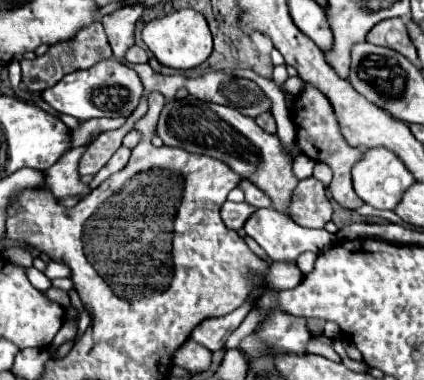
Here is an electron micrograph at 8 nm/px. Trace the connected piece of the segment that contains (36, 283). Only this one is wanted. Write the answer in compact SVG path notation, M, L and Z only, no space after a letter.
M27 267L27 275L29 275L29 281L31 281L31 285L35 287L35 289L39 289L39 291L45 291L45 289L49 289L51 287L51 281L41 273L41 271L37 271L35 267Z

